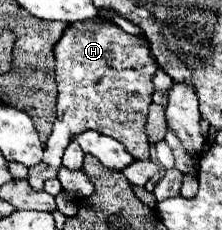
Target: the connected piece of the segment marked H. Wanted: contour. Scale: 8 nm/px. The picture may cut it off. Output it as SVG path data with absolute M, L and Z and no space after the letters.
M95 17L73 23L53 47L57 79L57 119L45 145L43 161L29 169L33 189L43 189L43 181L57 175L61 157L71 137L87 129L109 135L125 145L135 159L149 159L151 143L145 133L147 111L153 95L153 75L157 61L151 57L149 41L127 35L113 21Z

